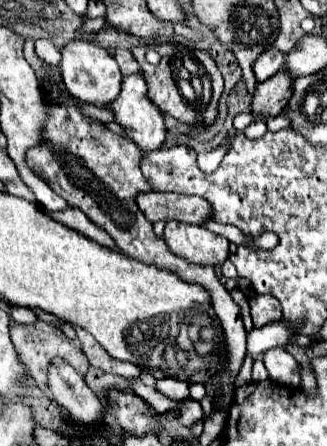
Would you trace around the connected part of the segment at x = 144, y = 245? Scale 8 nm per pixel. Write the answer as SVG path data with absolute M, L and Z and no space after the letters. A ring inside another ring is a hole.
M46 99L48 107L50 107L50 123L48 123L48 129L46 129L46 139L42 139L42 143L38 143L38 147L30 147L30 151L26 153L26 163L30 163L30 169L38 175L42 175L42 179L46 179L46 183L50 183L50 187L68 201L70 207L76 207L80 211L84 211L98 227L102 227L112 239L114 243L130 257L134 259L140 259L144 263L154 263L156 267L160 269L170 269L170 271L178 271L178 275L182 279L190 279L190 283L200 283L212 297L212 305L214 305L214 311L222 323L222 329L224 329L224 335L226 335L226 345L228 345L228 363L226 363L226 369L210 383L206 383L206 389L208 389L208 395L210 397L218 397L218 395L226 395L226 393L232 393L234 391L234 379L240 371L240 365L242 365L242 359L246 355L246 331L244 331L244 325L242 325L242 315L240 315L240 309L238 305L232 301L228 289L220 283L218 275L216 275L216 269L212 265L196 265L196 263L186 263L186 259L170 253L170 249L166 249L166 241L164 237L156 237L154 235L154 229L152 229L152 223L148 219L144 219L142 211L138 209L136 205L136 195L142 193L142 191L152 191L150 183L146 183L138 163L140 163L140 149L128 141L126 137L120 137L112 131L108 131L104 127L104 123L92 119L92 117L86 117L80 109L80 101L78 99L68 99L66 103L56 103L56 101L50 101Z

